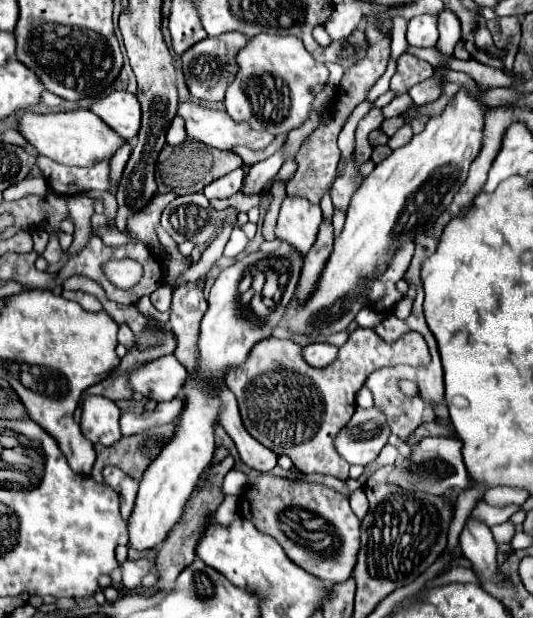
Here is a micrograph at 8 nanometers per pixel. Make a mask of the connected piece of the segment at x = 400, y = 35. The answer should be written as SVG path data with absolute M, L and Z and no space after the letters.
M394 18L392 20L392 58L396 60L400 54L406 52L408 42L406 42L406 20L404 18Z

